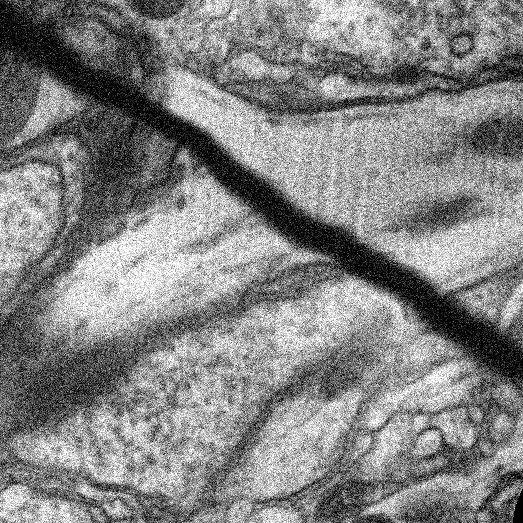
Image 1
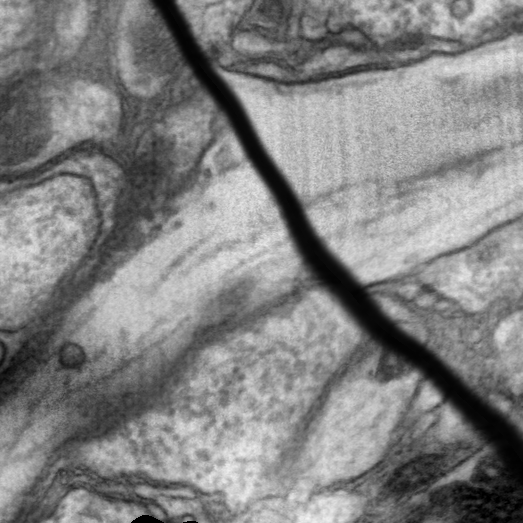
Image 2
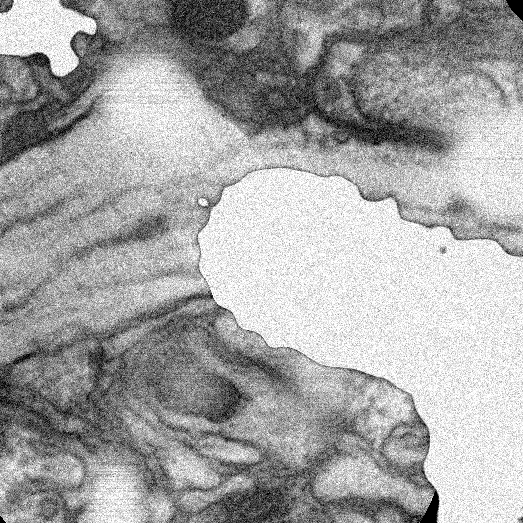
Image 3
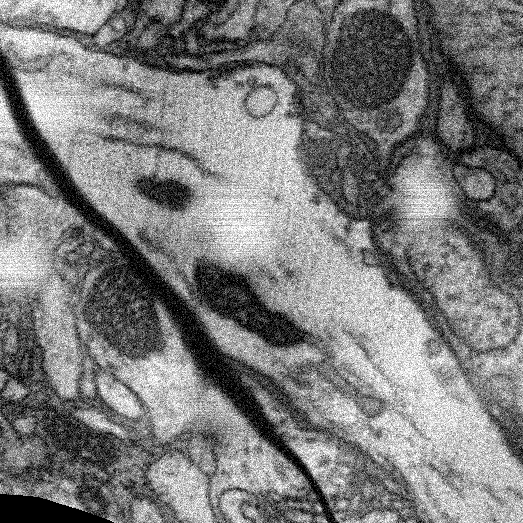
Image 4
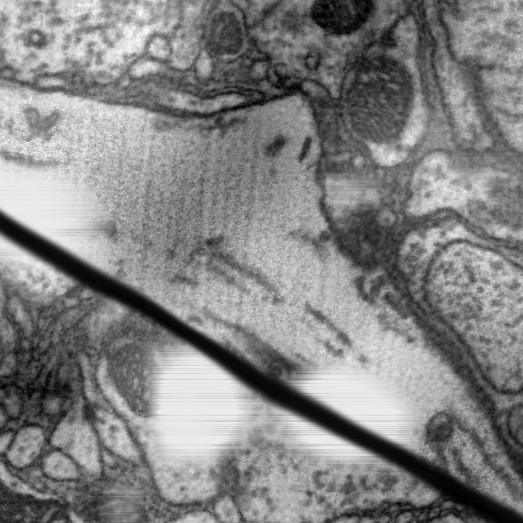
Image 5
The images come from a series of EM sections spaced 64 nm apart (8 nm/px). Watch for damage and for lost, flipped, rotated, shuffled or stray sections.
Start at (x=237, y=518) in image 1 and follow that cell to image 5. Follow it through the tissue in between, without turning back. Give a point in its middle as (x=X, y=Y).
(x=226, y=509)

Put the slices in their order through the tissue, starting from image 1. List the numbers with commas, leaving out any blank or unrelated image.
1, 2, 5, 3, 4

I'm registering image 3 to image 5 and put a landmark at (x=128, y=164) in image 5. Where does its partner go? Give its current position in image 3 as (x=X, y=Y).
(x=51, y=196)

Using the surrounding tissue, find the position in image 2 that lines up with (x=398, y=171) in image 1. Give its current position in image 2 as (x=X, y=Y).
(x=416, y=127)

